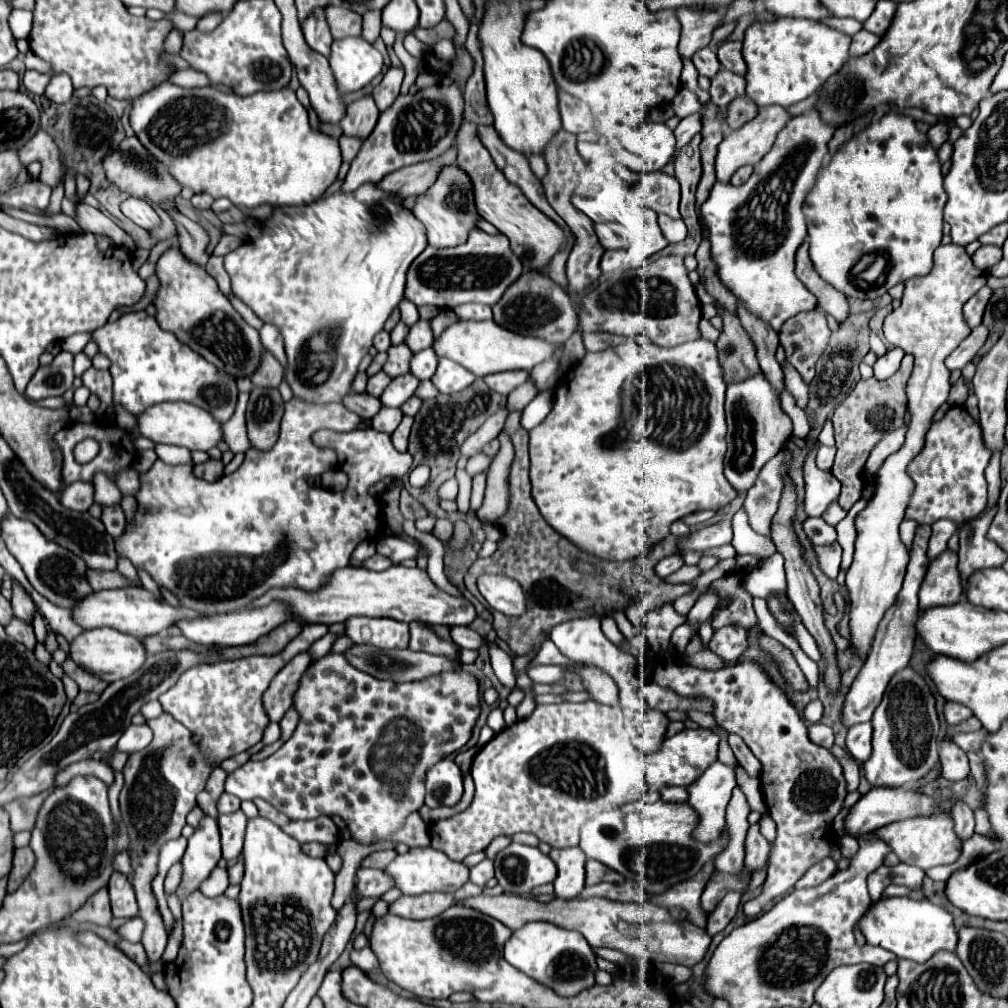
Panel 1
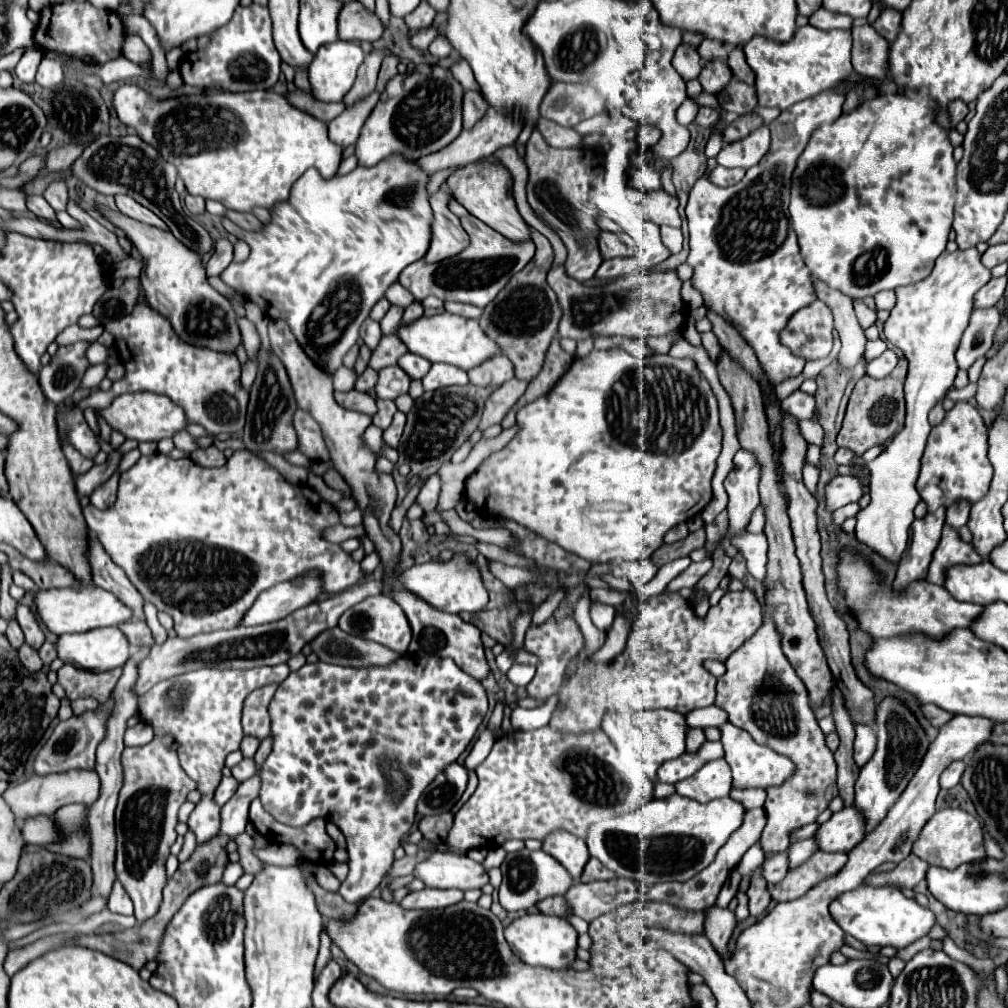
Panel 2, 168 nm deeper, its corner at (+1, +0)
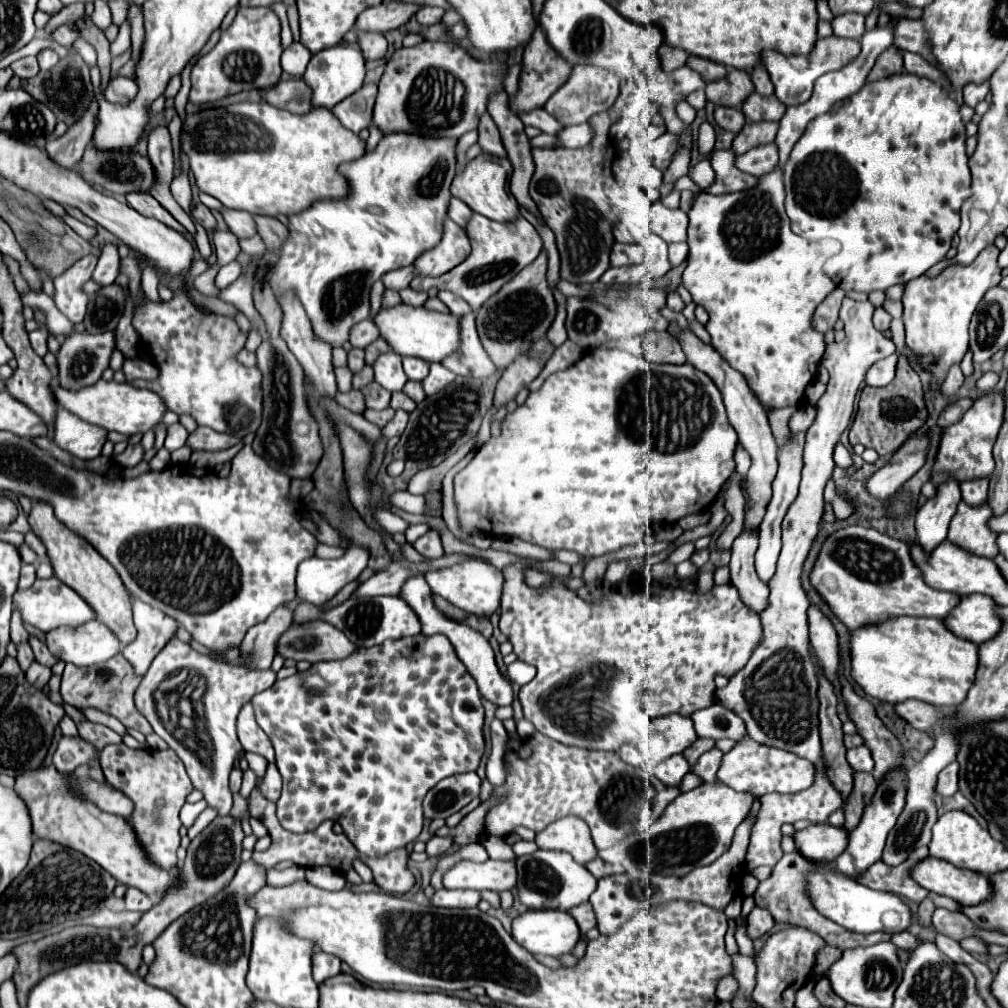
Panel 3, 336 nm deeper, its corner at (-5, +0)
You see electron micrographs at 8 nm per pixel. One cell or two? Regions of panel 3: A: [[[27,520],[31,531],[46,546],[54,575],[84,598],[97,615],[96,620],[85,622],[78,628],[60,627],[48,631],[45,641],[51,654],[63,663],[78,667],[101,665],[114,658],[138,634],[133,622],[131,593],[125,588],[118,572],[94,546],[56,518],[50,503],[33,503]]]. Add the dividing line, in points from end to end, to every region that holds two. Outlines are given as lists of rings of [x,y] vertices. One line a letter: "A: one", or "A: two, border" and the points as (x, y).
A: two, border (97, 620), (101, 621), (124, 645)

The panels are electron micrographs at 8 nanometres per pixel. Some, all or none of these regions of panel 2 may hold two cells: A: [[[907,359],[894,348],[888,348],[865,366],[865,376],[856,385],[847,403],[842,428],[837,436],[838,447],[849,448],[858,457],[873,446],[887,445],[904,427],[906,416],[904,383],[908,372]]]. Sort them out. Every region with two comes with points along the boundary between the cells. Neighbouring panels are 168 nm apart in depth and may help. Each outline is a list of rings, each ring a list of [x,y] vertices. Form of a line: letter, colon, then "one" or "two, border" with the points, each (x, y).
A: two, border (900, 356), (895, 368), (885, 377), (874, 378), (866, 375)

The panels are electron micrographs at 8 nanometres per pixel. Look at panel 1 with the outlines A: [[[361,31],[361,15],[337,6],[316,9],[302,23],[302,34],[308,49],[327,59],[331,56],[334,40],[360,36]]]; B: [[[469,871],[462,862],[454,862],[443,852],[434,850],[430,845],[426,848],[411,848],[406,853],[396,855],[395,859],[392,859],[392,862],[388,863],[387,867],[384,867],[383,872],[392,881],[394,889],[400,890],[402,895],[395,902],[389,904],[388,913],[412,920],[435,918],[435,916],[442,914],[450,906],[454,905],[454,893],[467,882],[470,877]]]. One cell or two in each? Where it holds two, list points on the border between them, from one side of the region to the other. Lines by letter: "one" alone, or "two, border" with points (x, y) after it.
A: two, border (324, 9), (323, 17), (330, 35), (334, 39)
B: two, border (453, 894), (433, 891), (414, 895), (402, 895)

